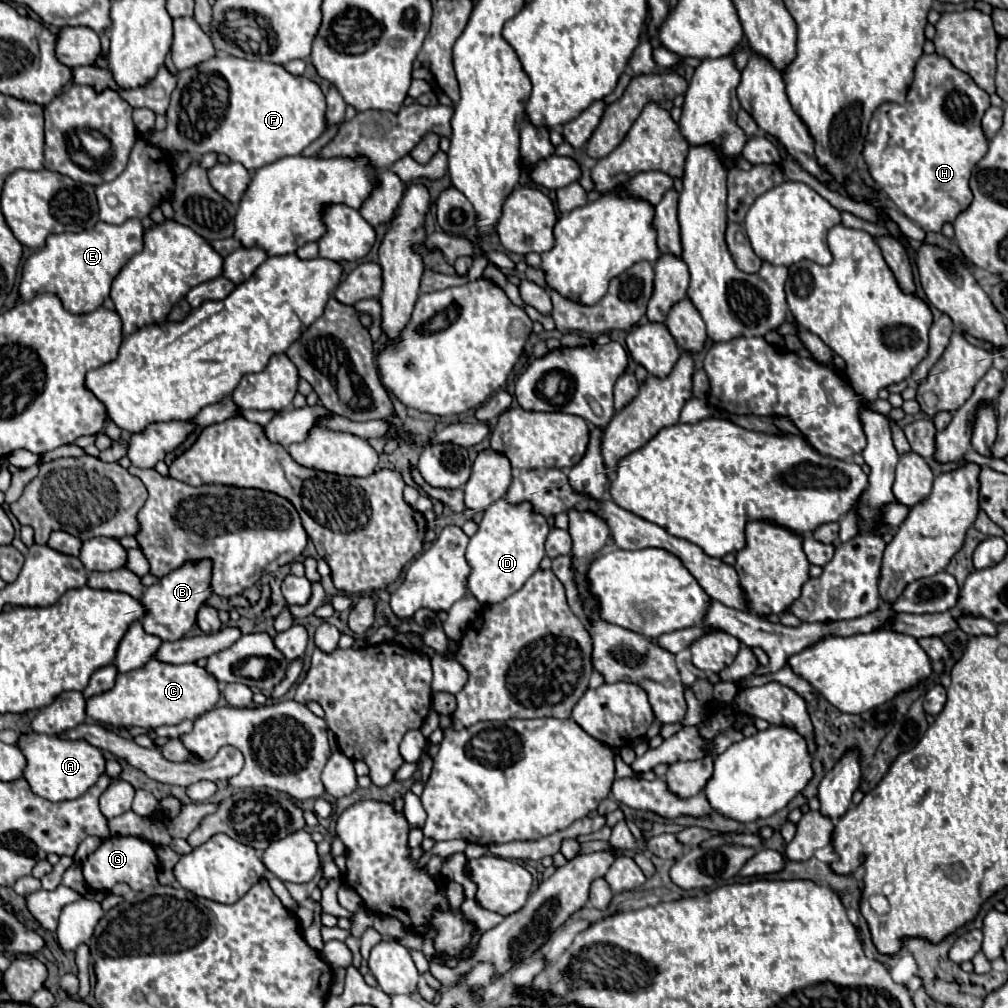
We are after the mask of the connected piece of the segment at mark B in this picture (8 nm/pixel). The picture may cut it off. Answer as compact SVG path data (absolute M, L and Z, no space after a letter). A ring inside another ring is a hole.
M203 560L195 564L185 564L179 570L163 576L157 584L149 586L141 596L141 604L145 608L145 616L141 618L143 630L147 634L161 638L163 642L181 640L195 624L199 606L211 596L209 580L211 580L211 562Z

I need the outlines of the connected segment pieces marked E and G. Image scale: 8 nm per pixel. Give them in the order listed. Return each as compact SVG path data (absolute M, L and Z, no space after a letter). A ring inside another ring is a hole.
M129 220L119 226L97 222L93 228L79 234L51 234L47 238L47 246L25 262L19 286L21 300L31 300L37 294L55 292L69 312L93 312L109 296L111 282L127 264L127 260L143 250L143 234L145 228L139 220Z
M111 836L101 842L101 846L83 862L83 878L87 886L95 892L109 892L115 884L125 882L135 892L141 892L145 886L157 886L157 874L159 874L159 856L155 850L155 844L139 838L139 836Z

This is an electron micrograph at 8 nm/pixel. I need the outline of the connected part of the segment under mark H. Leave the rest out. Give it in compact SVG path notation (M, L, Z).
M923 54L915 66L915 78L909 88L907 102L883 102L875 110L863 142L863 160L877 188L925 232L941 232L943 224L953 224L957 214L969 208L969 202L973 200L969 190L971 170L989 148L985 132L981 130L981 118L989 106L989 94L981 90L969 74L957 70L939 54Z

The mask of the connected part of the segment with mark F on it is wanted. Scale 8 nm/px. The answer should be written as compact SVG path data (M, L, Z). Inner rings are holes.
M217 56L201 66L181 72L179 86L173 92L171 106L167 110L167 128L153 132L149 142L165 152L187 152L191 156L203 156L207 152L225 154L231 162L243 164L249 172L275 162L283 156L301 154L311 142L315 142L327 130L325 96L321 88L305 76L293 76L283 66L271 62L251 62L233 56Z

